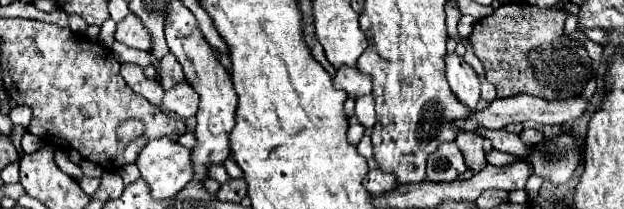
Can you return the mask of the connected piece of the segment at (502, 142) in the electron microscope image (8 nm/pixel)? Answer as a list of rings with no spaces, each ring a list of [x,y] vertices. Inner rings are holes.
[[[479,127],[479,131],[475,131],[477,135],[481,135],[483,139],[489,139],[491,145],[499,151],[505,151],[505,153],[513,153],[517,157],[525,157],[529,155],[529,147],[525,143],[519,141],[517,135],[505,131],[505,129],[495,129],[495,131],[487,131],[487,127]]]

